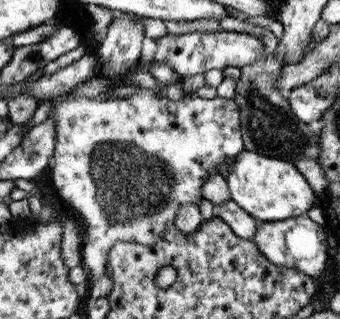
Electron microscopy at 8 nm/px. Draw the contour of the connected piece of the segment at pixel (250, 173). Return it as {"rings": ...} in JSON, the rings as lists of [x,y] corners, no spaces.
{"rings":[[[246,149],[234,158],[226,182],[230,199],[258,221],[281,221],[306,215],[316,199],[310,183],[294,163],[268,158]]]}

